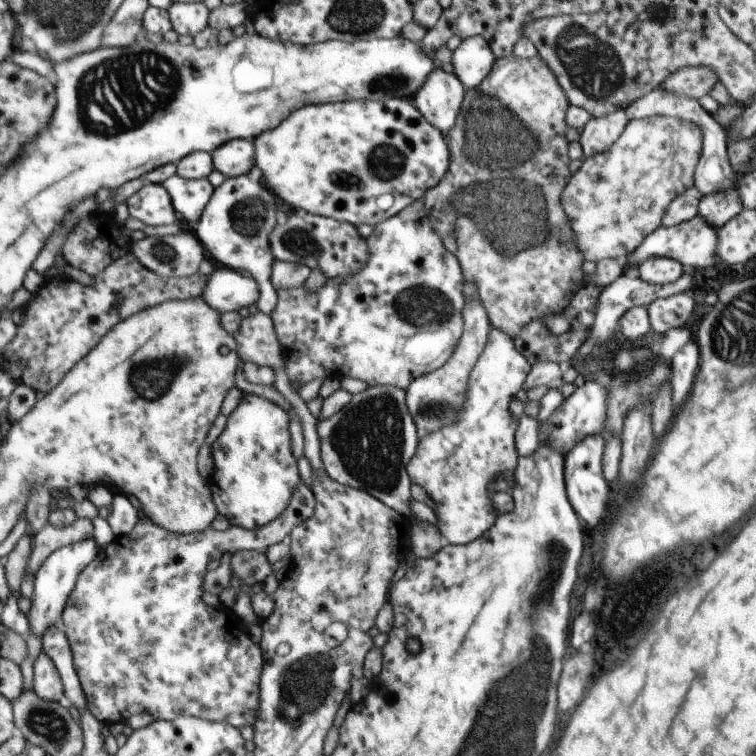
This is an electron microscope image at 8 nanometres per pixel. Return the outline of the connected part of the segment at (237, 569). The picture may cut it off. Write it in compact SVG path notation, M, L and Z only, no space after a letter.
M240 551L233 555L233 570L244 583L253 585L256 582L264 582L272 573L276 572L275 565L270 564L270 560L264 555L255 552Z

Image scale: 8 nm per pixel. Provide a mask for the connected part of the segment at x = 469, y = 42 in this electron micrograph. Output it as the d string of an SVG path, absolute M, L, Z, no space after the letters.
M483 36L464 39L453 51L453 73L470 91L484 82L496 64L492 45Z

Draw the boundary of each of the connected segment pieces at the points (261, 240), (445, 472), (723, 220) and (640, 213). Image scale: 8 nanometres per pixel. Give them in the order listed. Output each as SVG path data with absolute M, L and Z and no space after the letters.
M242 175L228 179L221 187L217 187L202 220L199 221L196 235L205 244L218 261L231 269L245 270L258 279L261 286L261 299L257 302L263 313L272 315L279 309L280 295L273 281L273 270L278 261L273 251L273 232L278 226L278 204L280 196L272 188L266 188L262 182L254 182L250 175Z
M492 328L489 344L470 376L467 402L459 419L426 437L408 464L412 481L412 500L429 506L437 516L436 526L445 542L465 545L480 539L492 527L497 512L488 500L488 484L504 471L514 472L516 446L514 432L518 422L508 410L510 400L522 388L530 372L530 360L502 331Z
M732 187L720 192L703 195L698 212L711 225L721 229L729 220L742 212L741 194Z
M656 115L645 119L630 119L628 128L622 134L621 138L609 148L608 151L601 152L598 155L583 158L583 164L579 170L570 179L568 186L564 187L561 192L561 205L569 218L569 222L572 225L573 231L577 236L577 245L583 255L586 255L586 260L598 262L602 259L611 259L612 257L624 260L626 256L630 256L649 235L652 235L657 228L660 228L664 224L664 216L668 212L674 199L678 195L684 194L686 190L692 188L696 184L696 170L700 160L702 159L702 152L704 152L704 132L694 121L681 119L678 117L667 117L664 115Z

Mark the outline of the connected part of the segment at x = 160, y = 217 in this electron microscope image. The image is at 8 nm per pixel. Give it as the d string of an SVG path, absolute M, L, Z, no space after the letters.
M150 183L127 202L130 215L152 226L175 224L180 218L165 184Z

